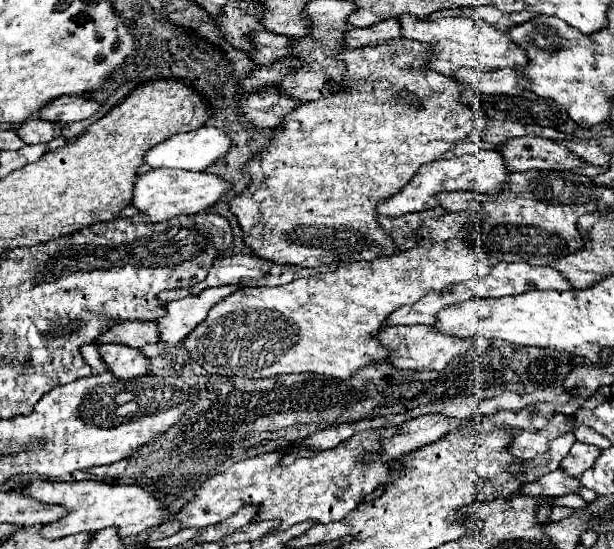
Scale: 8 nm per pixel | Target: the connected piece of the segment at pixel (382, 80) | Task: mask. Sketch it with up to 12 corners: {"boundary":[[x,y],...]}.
{"boundary":[[407,38],[343,50],[229,200],[319,268],[401,252],[377,206],[487,122]]}

